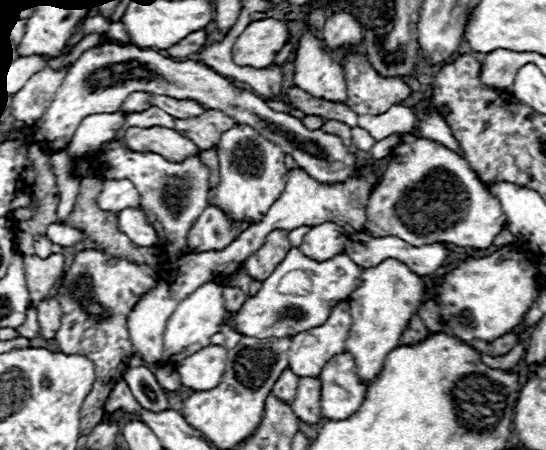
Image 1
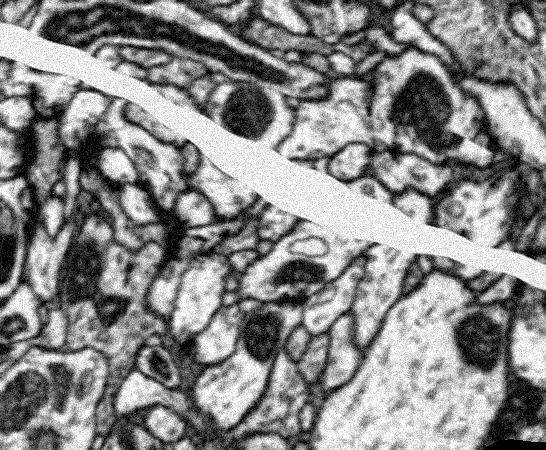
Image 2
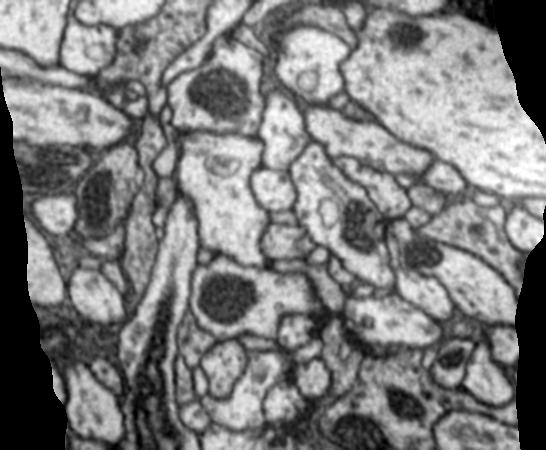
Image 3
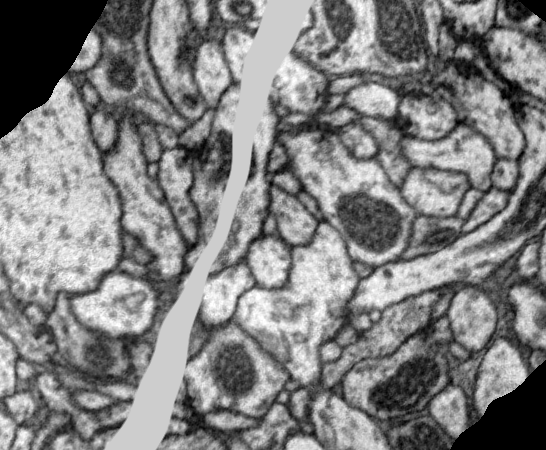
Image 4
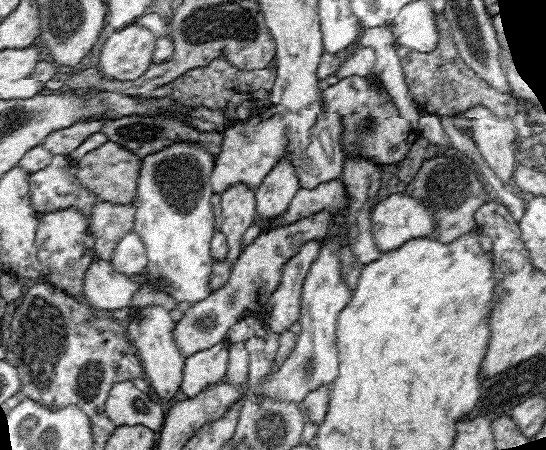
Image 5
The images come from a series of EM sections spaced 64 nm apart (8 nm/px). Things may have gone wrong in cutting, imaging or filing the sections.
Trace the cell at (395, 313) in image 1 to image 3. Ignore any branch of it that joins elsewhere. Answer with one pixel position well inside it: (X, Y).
(371, 143)

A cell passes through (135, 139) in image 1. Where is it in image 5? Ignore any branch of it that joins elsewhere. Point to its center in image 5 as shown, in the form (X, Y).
(109, 170)

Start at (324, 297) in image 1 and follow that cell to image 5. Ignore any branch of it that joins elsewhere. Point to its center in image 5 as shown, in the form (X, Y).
(259, 271)

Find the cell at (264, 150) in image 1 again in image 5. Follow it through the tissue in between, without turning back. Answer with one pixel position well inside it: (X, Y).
(176, 217)

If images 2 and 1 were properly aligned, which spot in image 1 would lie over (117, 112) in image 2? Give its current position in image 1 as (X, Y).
(126, 141)

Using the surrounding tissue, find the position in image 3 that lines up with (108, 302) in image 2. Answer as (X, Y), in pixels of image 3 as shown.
(387, 407)

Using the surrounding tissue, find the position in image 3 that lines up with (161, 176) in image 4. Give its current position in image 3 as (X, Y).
(392, 184)

